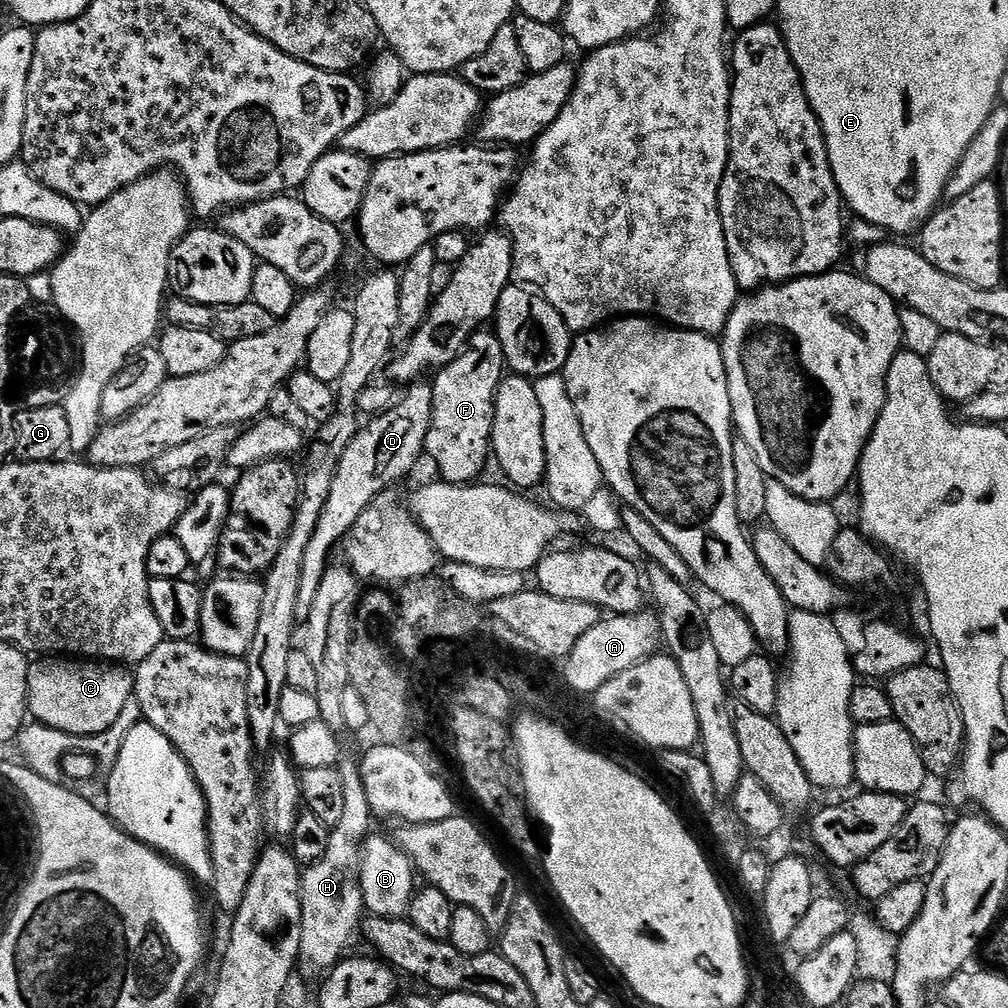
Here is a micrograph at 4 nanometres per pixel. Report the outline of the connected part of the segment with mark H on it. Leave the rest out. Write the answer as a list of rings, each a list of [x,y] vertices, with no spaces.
[[[341,759],[339,765],[342,774],[343,813],[338,826],[331,828],[330,843],[326,846],[326,854],[318,862],[307,865],[300,874],[300,901],[302,902],[302,946],[300,947],[299,971],[327,973],[349,951],[348,943],[352,935],[357,935],[362,917],[366,909],[362,890],[360,889],[360,859],[364,843],[373,831],[374,817],[370,810],[370,801],[366,799],[366,786],[362,786],[360,765],[355,759]]]

